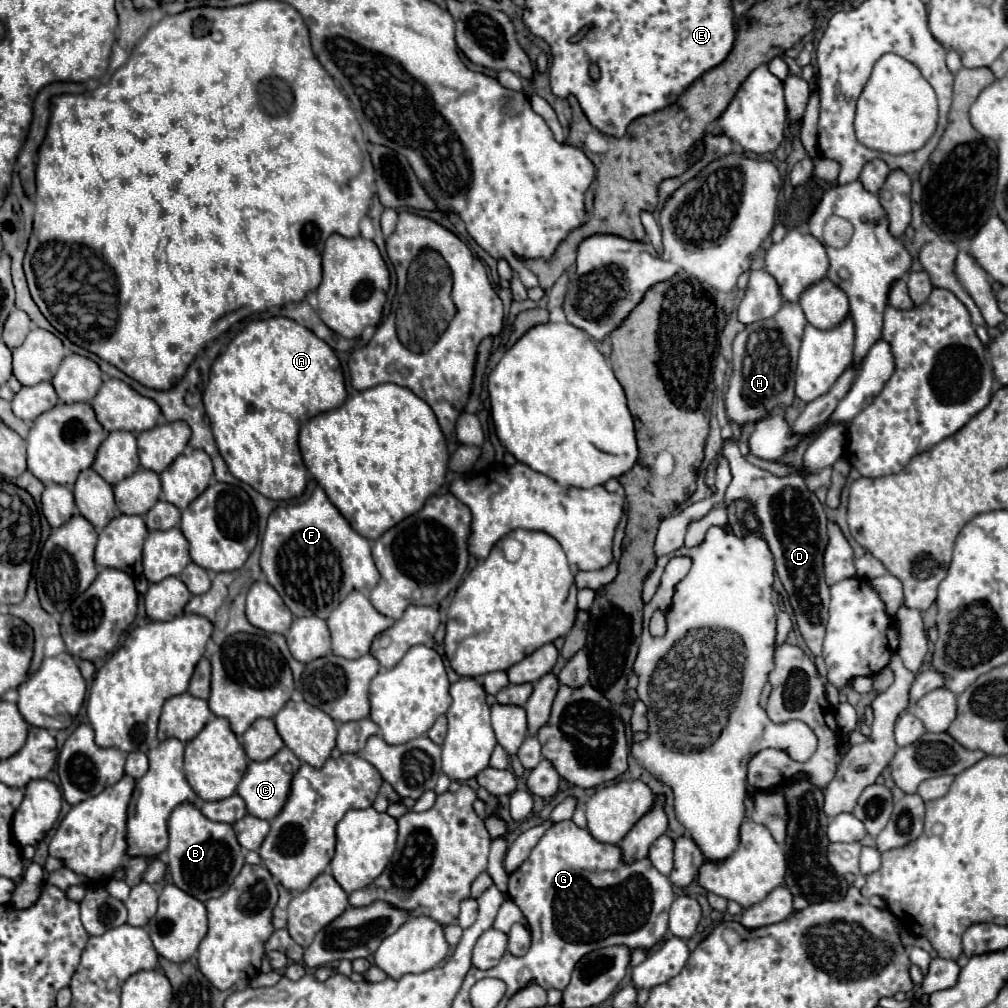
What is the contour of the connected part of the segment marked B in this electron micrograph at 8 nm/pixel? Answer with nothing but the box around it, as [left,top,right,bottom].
[168,803,244,901]

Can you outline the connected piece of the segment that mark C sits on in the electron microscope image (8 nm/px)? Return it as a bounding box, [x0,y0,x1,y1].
[238,749,300,821]

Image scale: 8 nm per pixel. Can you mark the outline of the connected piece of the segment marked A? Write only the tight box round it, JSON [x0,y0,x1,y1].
[202,317,344,499]

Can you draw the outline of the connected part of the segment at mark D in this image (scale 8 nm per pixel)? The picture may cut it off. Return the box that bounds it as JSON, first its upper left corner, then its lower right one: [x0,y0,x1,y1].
[722,443,830,655]

